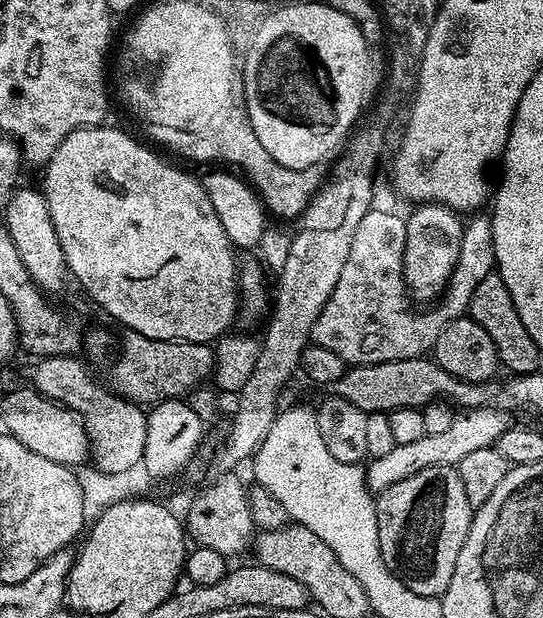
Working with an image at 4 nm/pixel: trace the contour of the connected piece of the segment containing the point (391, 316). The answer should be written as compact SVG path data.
M371 208L355 236L351 240L351 256L343 264L339 284L327 300L323 312L315 320L311 335L312 345L328 348L347 364L366 366L380 362L394 362L404 358L419 358L432 351L439 332L451 324L451 320L462 317L471 304L471 295L483 280L483 276L494 273L495 244L490 215L477 212L464 223L461 255L449 286L439 301L426 314L420 314L411 305L409 291L403 280L403 244L405 243L405 218L389 210Z

